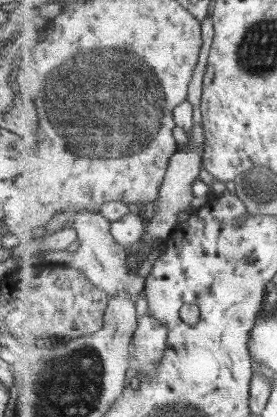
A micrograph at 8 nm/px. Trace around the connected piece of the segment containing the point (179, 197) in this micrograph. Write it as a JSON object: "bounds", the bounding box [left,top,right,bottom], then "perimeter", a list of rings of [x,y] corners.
{"bounds":[142,122,206,242],"perimeter":[[[203,122],[193,126],[192,136],[189,140],[192,141],[191,148],[186,151],[177,151],[169,160],[169,166],[167,166],[167,172],[163,176],[163,182],[159,186],[159,198],[154,200],[154,206],[156,207],[156,215],[150,220],[146,228],[146,233],[142,236],[144,242],[155,242],[157,238],[167,240],[170,238],[171,233],[177,228],[179,222],[179,214],[182,210],[190,210],[193,208],[191,202],[195,200],[193,192],[193,184],[199,176],[201,176],[201,165],[204,162],[204,151],[206,148],[205,143],[205,130],[203,130]]]}

